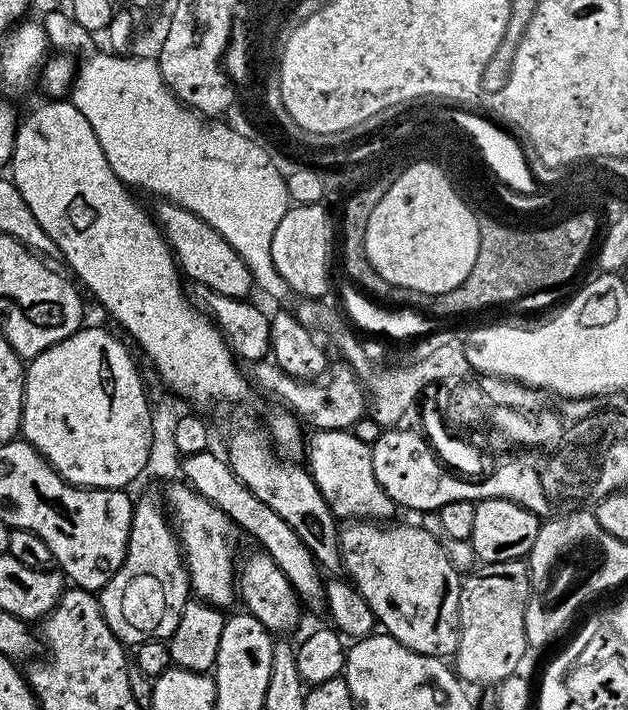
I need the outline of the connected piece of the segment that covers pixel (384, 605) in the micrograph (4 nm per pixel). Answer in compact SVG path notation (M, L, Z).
M348 522L339 529L347 579L366 598L379 627L402 646L423 656L455 657L460 641L461 573L450 562L444 547L423 526L396 523L381 526L376 522Z

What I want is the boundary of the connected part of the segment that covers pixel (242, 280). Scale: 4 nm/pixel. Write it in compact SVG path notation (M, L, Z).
M169 202L157 204L154 219L167 240L168 247L172 249L181 273L189 281L197 280L200 288L208 288L226 298L242 300L252 296L250 294L254 292L254 285L250 267L218 230L180 205Z

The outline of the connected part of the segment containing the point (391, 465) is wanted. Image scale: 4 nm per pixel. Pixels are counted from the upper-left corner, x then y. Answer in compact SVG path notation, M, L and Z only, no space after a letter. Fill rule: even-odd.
M389 427L381 431L378 439L371 441L374 478L378 478L382 490L386 490L386 494L390 494L390 498L401 509L413 508L419 514L432 514L446 506L446 502L502 498L518 502L526 510L544 518L544 500L540 500L540 496L532 496L532 481L525 477L510 478L506 474L497 474L484 484L460 484L460 480L452 480L452 476L444 476L444 472L436 468L436 460L428 456L428 448L420 444L420 432L411 432L404 427Z

